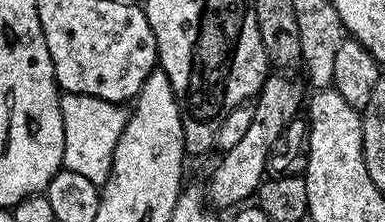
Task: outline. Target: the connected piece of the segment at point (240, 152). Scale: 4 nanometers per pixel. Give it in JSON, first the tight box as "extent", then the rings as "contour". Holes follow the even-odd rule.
{"extent":[205,75,305,206],"contour":[[[271,75],[259,89],[258,97],[253,101],[253,120],[245,135],[238,141],[237,147],[226,150],[219,161],[219,166],[211,173],[211,182],[206,182],[205,196],[212,206],[244,204],[246,197],[254,198],[268,172],[267,160],[271,154],[273,143],[285,131],[285,127],[304,108],[305,93],[291,75]],[[279,76],[279,77],[275,77]],[[301,108],[301,109],[299,109]],[[243,201],[243,202],[242,202]]]}

